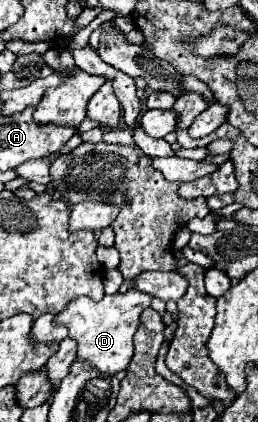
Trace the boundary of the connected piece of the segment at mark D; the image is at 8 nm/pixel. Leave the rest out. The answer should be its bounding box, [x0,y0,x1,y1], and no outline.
[54,290,150,376]

